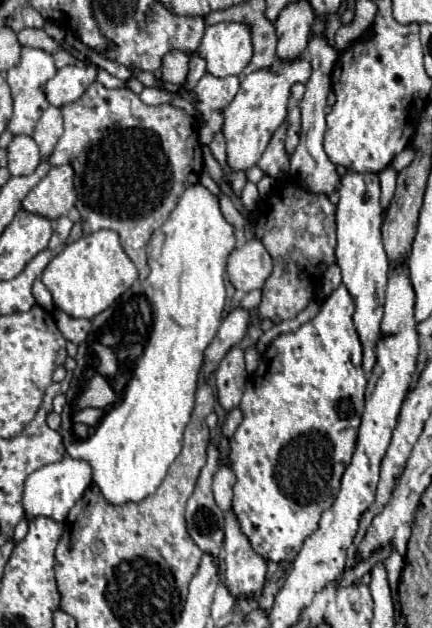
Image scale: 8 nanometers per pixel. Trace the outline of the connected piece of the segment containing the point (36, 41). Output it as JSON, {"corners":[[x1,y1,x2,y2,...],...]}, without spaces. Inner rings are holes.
{"corners":[[21,29,17,33,17,39,23,47,35,47,35,49,43,49,47,53,57,53,61,51,61,43,57,43,55,39,51,39,43,29]]}

